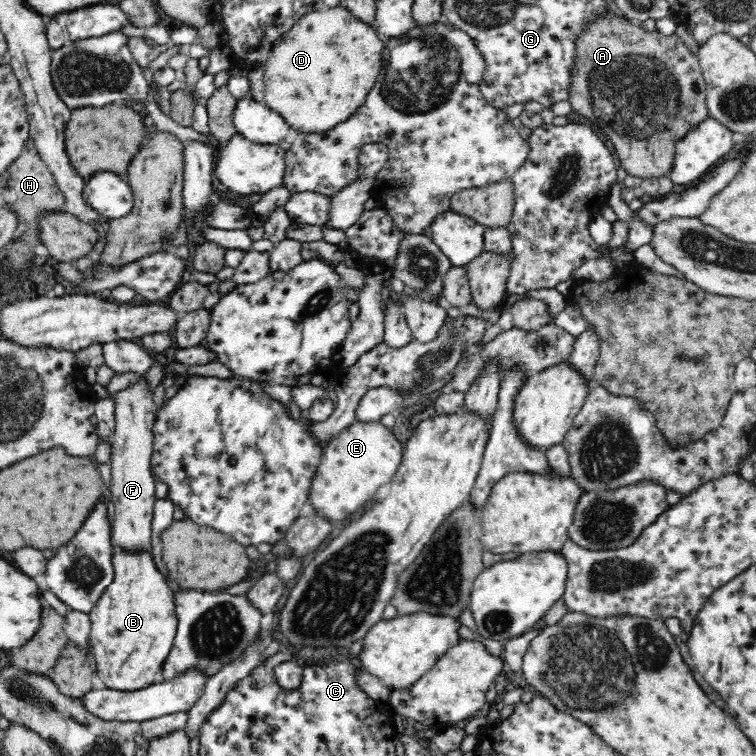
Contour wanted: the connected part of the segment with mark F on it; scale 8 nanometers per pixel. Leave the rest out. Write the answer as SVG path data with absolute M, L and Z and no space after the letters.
M140 376L135 382L130 383L114 393L105 393L105 397L114 402L115 429L112 436L112 461L110 474L110 500L114 505L114 522L112 522L111 536L117 544L124 549L145 549L151 547L152 518L154 516L154 503L156 500L155 484L152 479L152 425L154 424L155 413L159 407L154 400L152 385Z

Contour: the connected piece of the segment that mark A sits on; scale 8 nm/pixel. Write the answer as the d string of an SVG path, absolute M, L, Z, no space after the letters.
M611 12L605 15L602 20L590 24L587 34L584 34L577 43L576 51L576 66L572 68L574 71L574 78L572 78L572 88L570 88L570 98L568 101L572 103L572 109L578 114L588 117L592 122L598 124L601 130L606 134L613 143L615 153L620 159L621 166L634 176L637 181L644 177L655 177L667 175L672 168L674 147L676 140L680 140L688 129L695 127L702 120L709 118L708 106L706 105L705 82L701 75L701 68L699 67L699 60L692 55L688 48L686 48L676 37L662 36L658 32L646 33L642 27L638 27L641 22L627 20L625 23L619 21Z

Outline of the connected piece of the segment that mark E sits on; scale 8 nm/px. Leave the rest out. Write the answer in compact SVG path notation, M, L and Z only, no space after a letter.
M357 420L324 445L309 499L315 510L331 522L342 521L350 514L360 512L381 486L390 483L400 467L405 450L405 445L396 437L393 429L380 421Z

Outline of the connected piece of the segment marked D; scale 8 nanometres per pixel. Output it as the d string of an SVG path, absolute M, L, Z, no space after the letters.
M334 6L316 10L315 12L308 12L308 14L302 16L300 20L296 21L296 24L292 26L291 30L286 32L284 40L270 52L270 58L268 58L266 62L266 70L264 71L263 76L266 106L275 112L278 112L278 114L290 124L290 127L293 128L295 133L324 132L329 128L348 120L354 112L358 111L358 108L362 107L364 100L366 100L366 96L368 96L368 92L370 92L372 86L374 86L374 82L382 75L382 70L384 69L384 54L385 42L380 40L375 28L358 19L352 12L349 12L348 9Z

